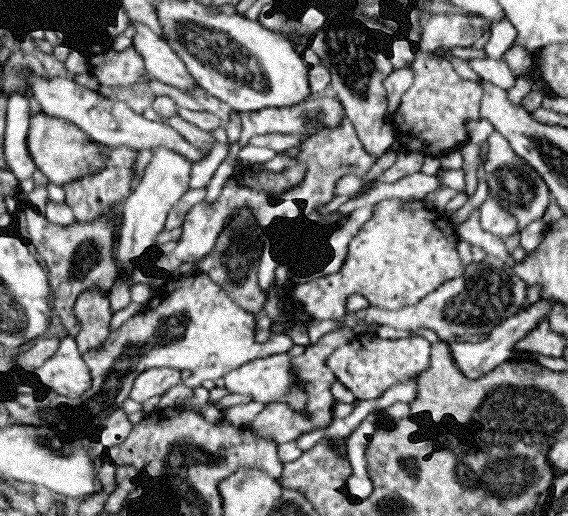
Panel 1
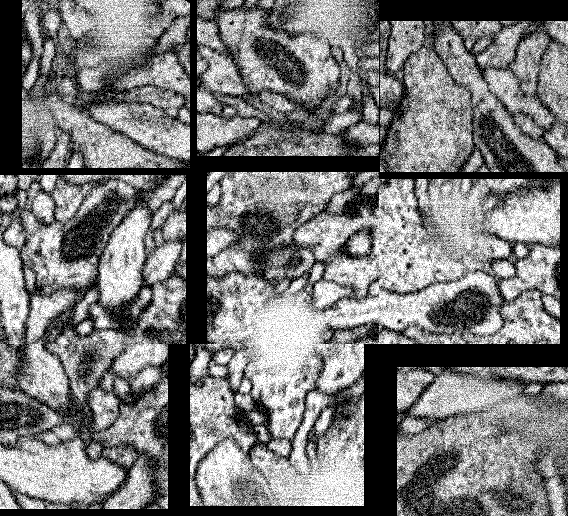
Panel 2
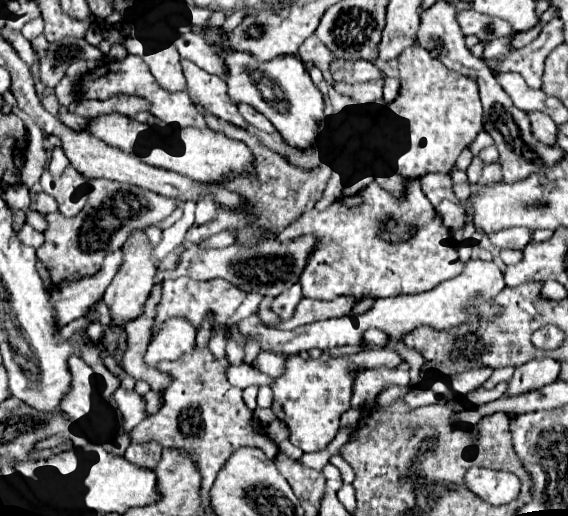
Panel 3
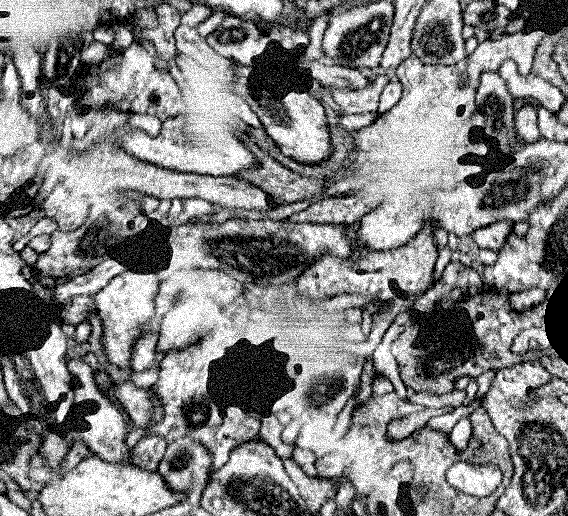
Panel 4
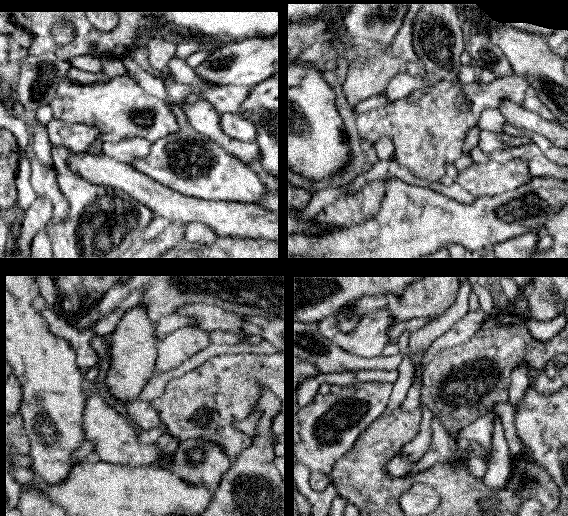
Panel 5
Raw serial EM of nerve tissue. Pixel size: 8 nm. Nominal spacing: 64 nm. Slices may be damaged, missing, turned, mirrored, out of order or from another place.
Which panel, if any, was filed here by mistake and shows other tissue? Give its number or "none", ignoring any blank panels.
none

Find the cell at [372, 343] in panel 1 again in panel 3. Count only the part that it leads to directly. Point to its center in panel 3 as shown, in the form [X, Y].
[368, 383]

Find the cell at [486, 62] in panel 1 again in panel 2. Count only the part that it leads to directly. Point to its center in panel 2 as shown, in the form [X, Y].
[509, 91]

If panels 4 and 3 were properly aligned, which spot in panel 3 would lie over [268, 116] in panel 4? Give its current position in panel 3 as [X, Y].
[278, 119]

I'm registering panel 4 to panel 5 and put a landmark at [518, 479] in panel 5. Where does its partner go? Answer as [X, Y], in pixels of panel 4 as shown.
[480, 453]

